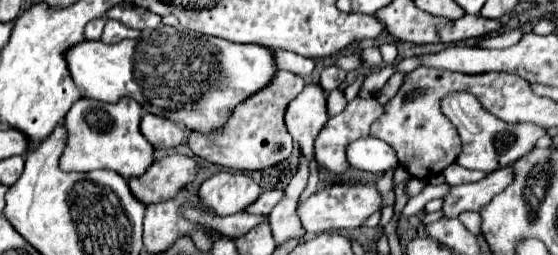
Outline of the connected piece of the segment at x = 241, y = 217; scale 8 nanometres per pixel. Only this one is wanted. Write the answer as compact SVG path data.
M189 204L187 208L183 208L183 212L187 212L191 220L199 220L203 226L219 230L223 236L229 236L229 238L241 238L251 228L255 228L255 224L261 224L263 220L267 220L267 216L255 216L249 212L239 212L235 216L211 216L205 212L195 212L195 208L191 208Z

